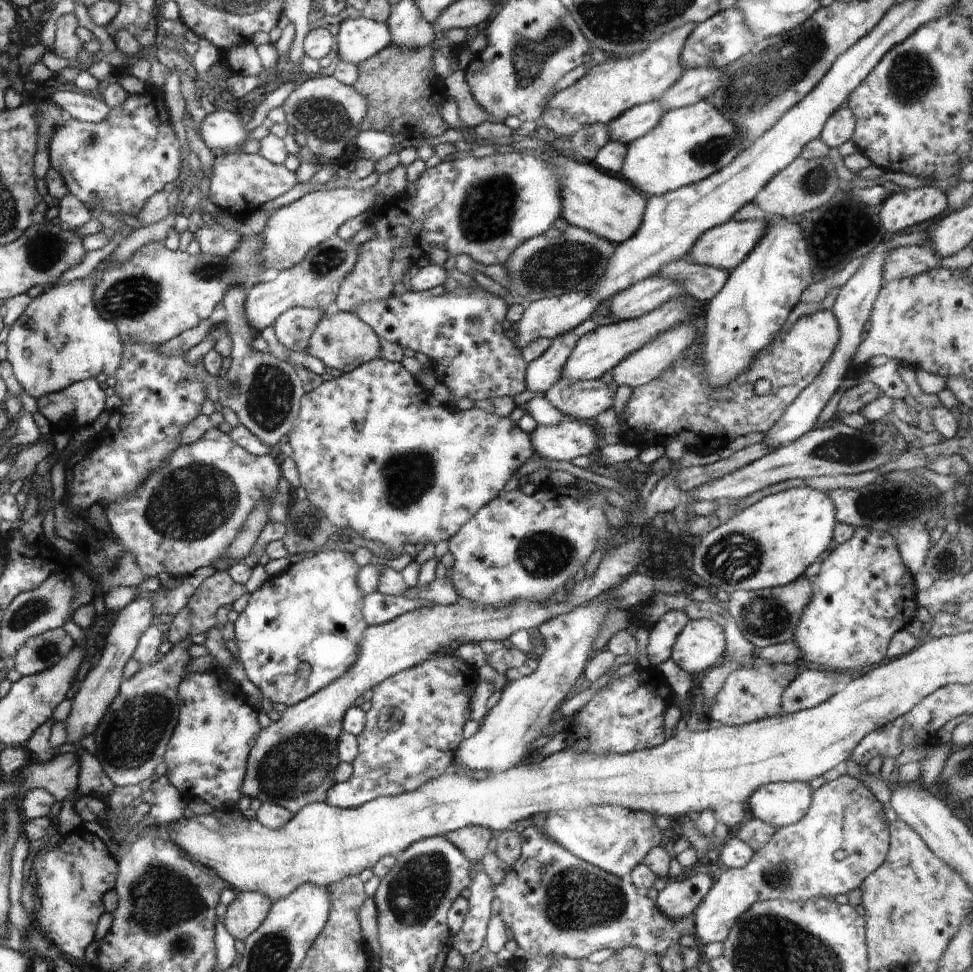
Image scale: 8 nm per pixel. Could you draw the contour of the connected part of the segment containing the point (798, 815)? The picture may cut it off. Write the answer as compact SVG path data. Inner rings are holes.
M782 781L759 786L748 799L752 816L776 830L798 822L808 810L813 790L802 781Z

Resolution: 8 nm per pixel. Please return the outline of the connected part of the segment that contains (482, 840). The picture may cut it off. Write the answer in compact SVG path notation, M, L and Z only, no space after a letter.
M480 825L467 826L444 836L464 853L464 856L473 864L484 858L489 851L488 842L495 835L489 828Z

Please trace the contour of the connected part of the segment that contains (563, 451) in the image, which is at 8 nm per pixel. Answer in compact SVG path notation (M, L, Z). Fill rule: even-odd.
M569 419L554 426L538 425L530 435L534 452L548 460L570 462L578 456L592 455L601 445L598 428L578 419Z

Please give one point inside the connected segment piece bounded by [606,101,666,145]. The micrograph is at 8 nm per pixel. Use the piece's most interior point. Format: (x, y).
(635, 122)

